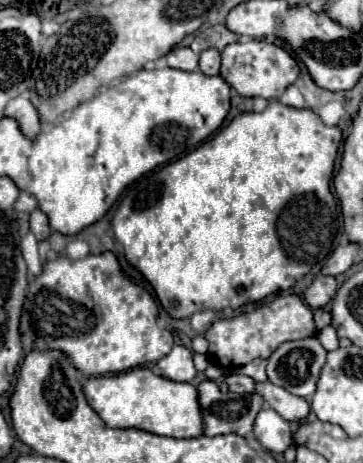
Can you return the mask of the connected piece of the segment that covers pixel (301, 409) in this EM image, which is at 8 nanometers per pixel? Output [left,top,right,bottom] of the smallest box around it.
[256,383,310,423]

